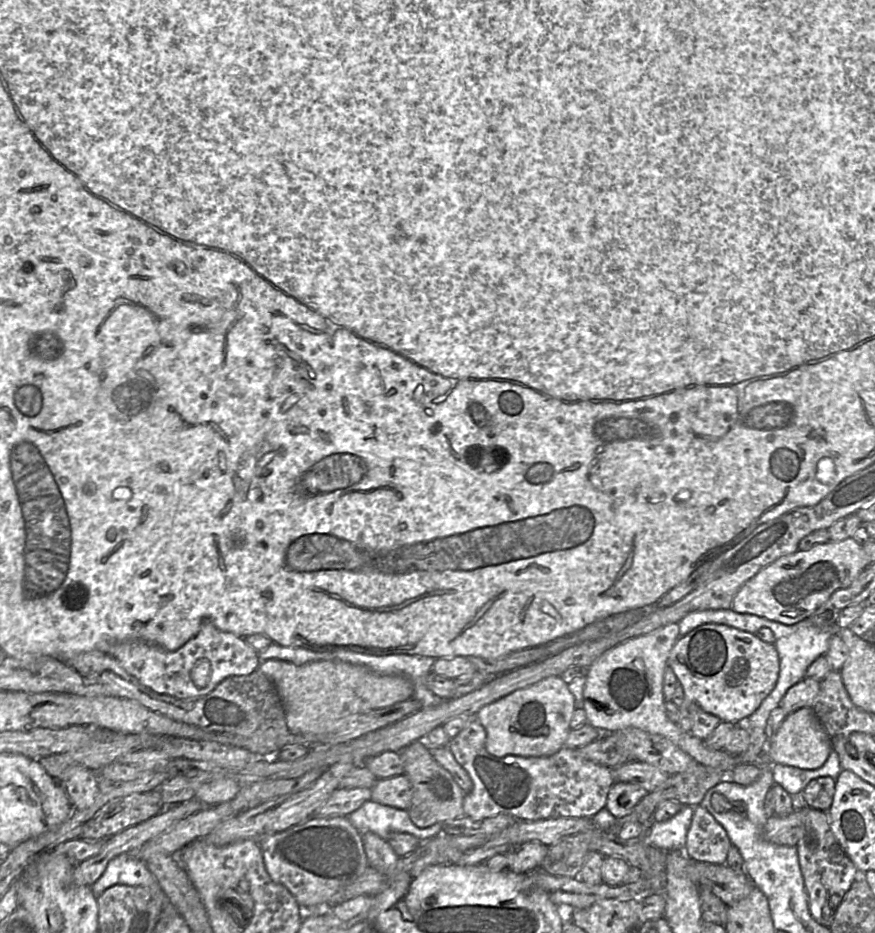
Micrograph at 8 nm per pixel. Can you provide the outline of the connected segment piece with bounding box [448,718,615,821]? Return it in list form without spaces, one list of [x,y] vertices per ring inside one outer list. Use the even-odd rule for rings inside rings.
[[[475,719],[448,743],[456,761],[468,773],[473,787],[463,801],[464,816],[482,820],[510,815],[521,821],[556,818],[592,818],[605,808],[608,792],[615,783],[612,768],[583,758],[577,749],[563,747],[548,757],[495,757],[485,747],[486,731]]]

